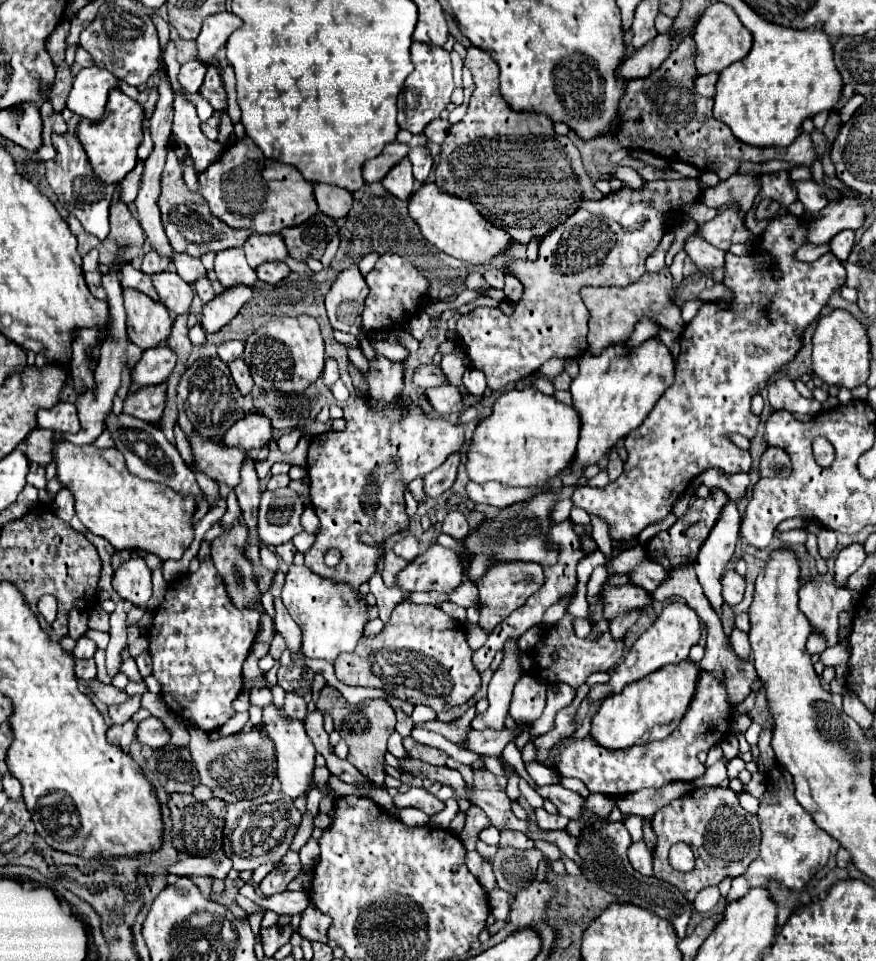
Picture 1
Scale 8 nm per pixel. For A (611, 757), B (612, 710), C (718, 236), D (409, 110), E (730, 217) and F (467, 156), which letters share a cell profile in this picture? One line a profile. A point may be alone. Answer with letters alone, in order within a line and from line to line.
A
B
C E
D
F

